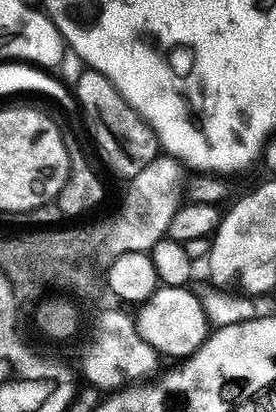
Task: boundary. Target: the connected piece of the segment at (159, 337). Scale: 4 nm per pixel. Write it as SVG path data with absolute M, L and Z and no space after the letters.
M162 286L143 302L136 311L134 322L139 336L151 344L158 355L171 356L173 360L183 360L202 346L208 338L211 325L202 308L200 295L190 287Z

